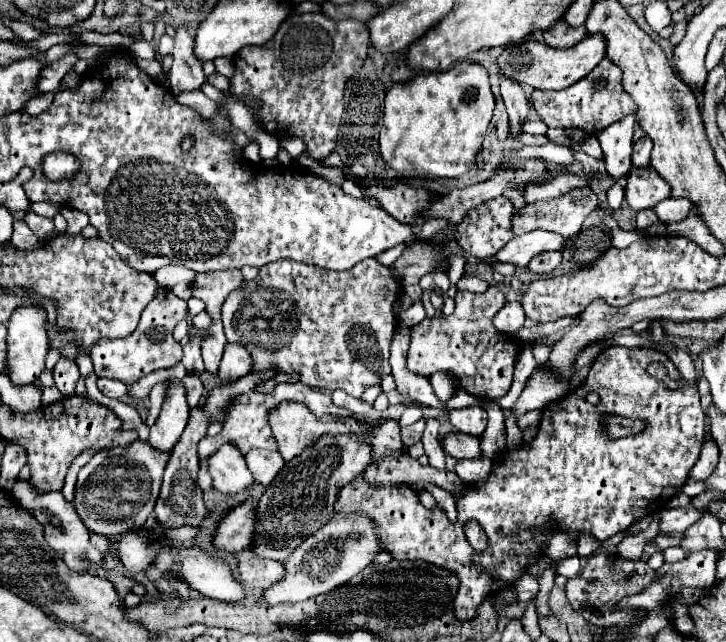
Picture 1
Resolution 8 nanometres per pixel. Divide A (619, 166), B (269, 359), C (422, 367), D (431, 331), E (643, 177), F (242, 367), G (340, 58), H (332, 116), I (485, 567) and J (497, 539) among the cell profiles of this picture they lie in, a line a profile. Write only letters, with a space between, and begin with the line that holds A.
A
B
C D
E
F
G H
I J

